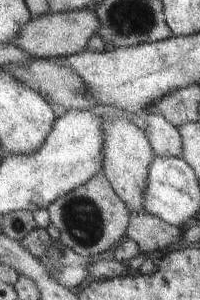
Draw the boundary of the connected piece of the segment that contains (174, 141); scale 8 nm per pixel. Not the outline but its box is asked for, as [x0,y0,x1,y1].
[146,116,184,158]

